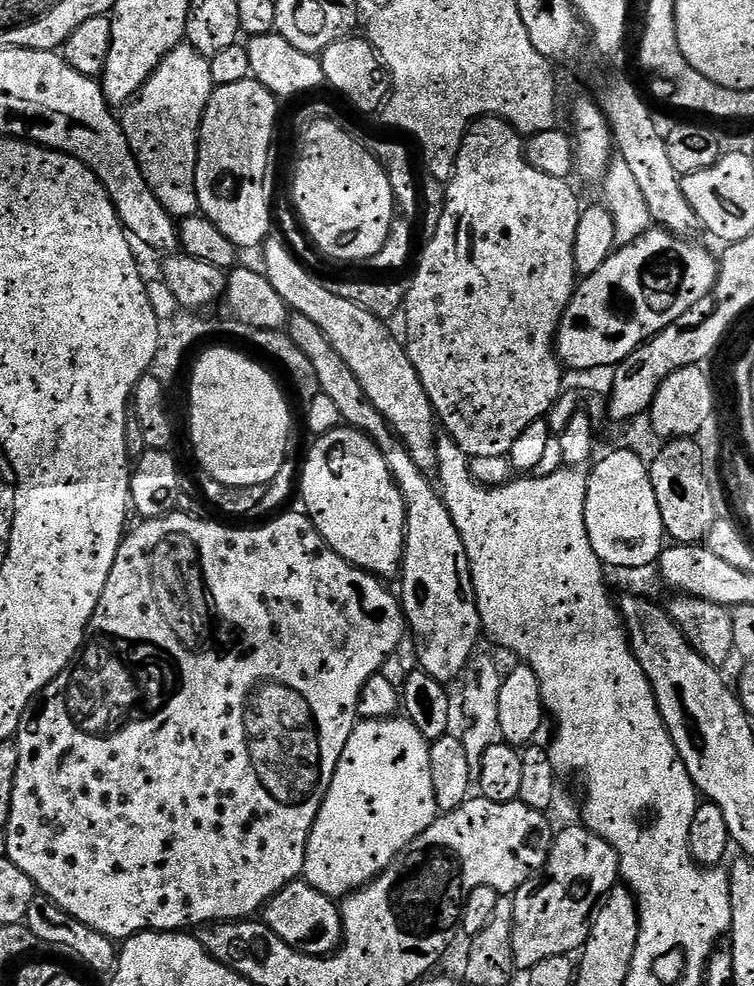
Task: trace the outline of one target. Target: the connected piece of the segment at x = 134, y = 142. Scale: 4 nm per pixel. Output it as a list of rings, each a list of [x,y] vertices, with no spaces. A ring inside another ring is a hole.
[[[187,46],[173,50],[154,70],[154,74],[138,93],[136,116],[123,125],[140,164],[142,174],[173,218],[195,216],[196,155],[200,149],[200,124],[212,97],[214,87],[210,78],[209,57],[198,54]]]

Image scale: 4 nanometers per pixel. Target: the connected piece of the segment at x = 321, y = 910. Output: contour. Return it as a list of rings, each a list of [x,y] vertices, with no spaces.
[[[303,879],[293,880],[277,896],[273,896],[268,901],[262,909],[262,920],[268,925],[269,930],[278,934],[278,938],[282,938],[284,944],[289,944],[297,952],[305,952],[307,956],[329,955],[339,949],[344,938],[344,922],[337,901],[331,896],[325,896],[323,892],[313,888]]]

